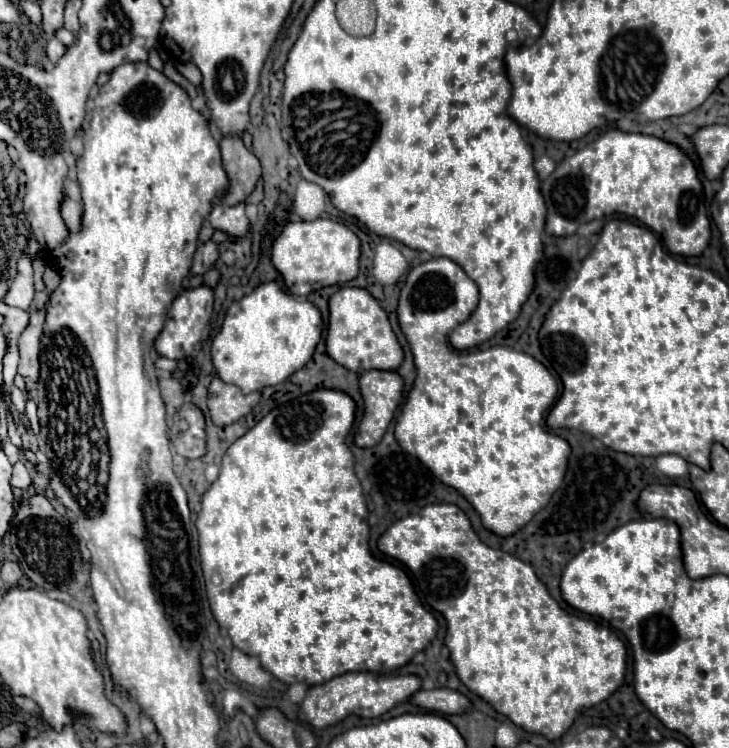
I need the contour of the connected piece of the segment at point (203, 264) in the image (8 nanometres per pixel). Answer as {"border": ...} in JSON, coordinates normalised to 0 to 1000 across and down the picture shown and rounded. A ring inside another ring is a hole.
{"border":[[[288,321],[288,324],[283,324],[283,326],[274,326],[272,329],[272,334],[269,334],[269,340],[266,340],[266,350],[263,350],[263,366],[269,369],[269,366],[283,366],[291,356],[294,356],[294,350],[299,348],[299,332],[296,332],[296,326]]]}

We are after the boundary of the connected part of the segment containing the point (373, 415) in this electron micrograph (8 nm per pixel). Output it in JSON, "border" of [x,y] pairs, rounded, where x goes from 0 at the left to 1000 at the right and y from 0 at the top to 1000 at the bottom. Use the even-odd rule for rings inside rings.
{"border":[[[508,495],[494,500],[494,521],[502,537],[502,553],[491,567],[486,591],[494,599],[516,596],[535,570],[554,527],[554,505],[546,497]]]}

